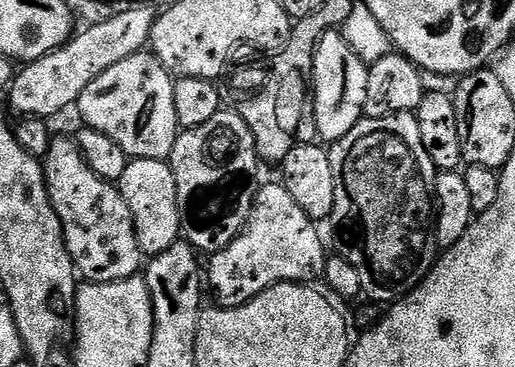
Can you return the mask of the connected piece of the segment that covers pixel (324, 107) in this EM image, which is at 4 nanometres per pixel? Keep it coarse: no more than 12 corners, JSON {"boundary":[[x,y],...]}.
{"boundary":[[343,32],[312,64],[314,129],[341,141],[364,117],[368,66]]}

